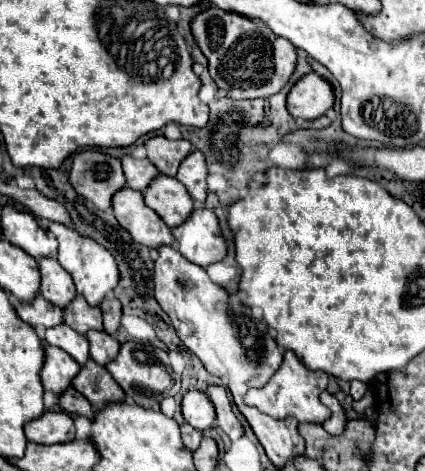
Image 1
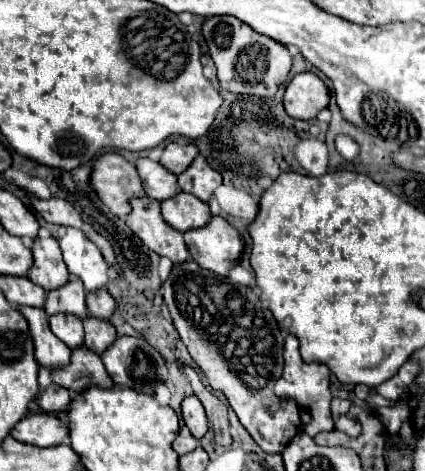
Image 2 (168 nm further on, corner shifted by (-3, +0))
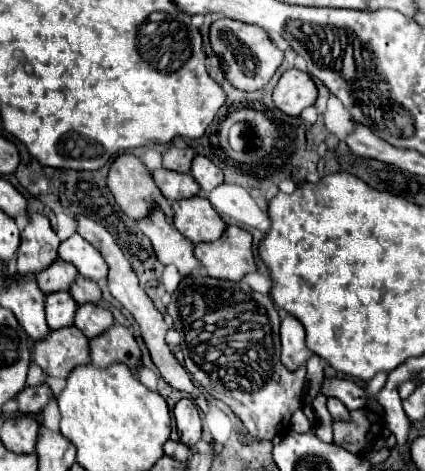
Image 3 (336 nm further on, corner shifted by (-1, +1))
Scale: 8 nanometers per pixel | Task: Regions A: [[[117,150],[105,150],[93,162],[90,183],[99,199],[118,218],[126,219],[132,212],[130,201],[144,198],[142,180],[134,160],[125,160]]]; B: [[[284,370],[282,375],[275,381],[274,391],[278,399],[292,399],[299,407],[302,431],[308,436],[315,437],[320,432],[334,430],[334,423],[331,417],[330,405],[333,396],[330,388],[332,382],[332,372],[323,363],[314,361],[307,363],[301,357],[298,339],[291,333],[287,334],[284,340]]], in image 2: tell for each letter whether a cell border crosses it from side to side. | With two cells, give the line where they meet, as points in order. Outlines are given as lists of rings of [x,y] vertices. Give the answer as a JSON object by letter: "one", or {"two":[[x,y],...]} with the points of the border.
{"A":"one","B":"one"}

